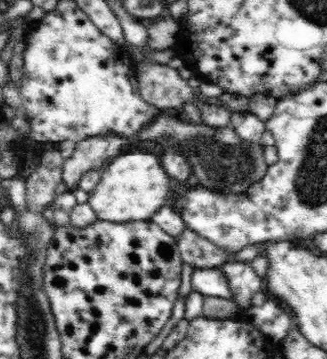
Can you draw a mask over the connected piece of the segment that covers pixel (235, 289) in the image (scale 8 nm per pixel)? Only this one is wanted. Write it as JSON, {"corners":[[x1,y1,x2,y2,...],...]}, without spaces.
{"corners":[[226,262,220,267,226,274,231,300,247,313,248,309,254,306,252,299,260,293,264,278,260,277,249,263]]}

